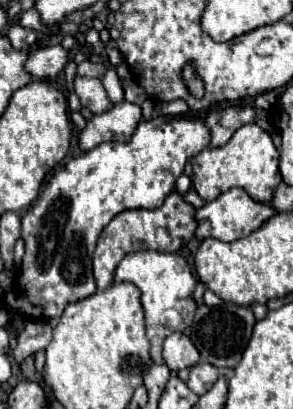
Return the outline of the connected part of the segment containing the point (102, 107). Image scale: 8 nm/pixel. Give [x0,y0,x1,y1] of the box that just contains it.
[75,76,113,114]

